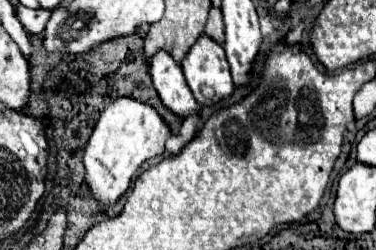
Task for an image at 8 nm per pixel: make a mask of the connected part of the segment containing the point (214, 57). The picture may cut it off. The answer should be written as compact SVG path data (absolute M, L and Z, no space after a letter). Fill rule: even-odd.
M204 36L198 38L198 42L190 48L186 58L182 60L182 72L200 106L218 104L220 100L232 96L234 92L224 48L210 38L204 38ZM202 86L212 86L216 96L212 100L206 100L200 92Z

